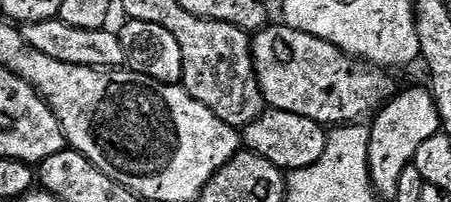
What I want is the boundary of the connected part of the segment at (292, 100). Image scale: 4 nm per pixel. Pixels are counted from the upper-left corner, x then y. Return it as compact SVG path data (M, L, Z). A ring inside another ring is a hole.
M267 25L253 36L250 48L254 54L254 68L263 100L273 110L300 113L300 117L308 117L323 125L357 124L365 120L362 119L365 115L373 116L396 91L393 81L386 76L389 74L383 68L363 63L361 59L344 54L336 45L300 29Z

